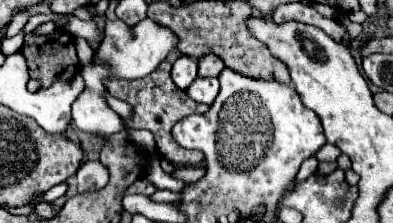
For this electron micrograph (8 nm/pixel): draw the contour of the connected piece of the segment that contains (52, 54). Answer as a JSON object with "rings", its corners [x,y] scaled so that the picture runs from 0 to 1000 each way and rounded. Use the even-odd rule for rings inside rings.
{"rings":[[[135,139],[120,166],[64,157],[53,238],[69,256],[84,354],[99,354],[109,390],[125,390],[165,318],[165,363],[191,336],[196,274],[186,166],[170,139]]]}

